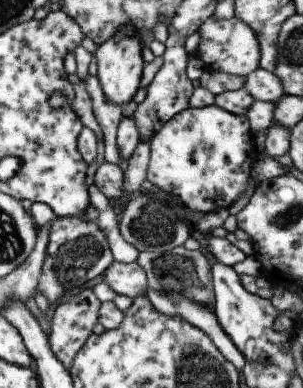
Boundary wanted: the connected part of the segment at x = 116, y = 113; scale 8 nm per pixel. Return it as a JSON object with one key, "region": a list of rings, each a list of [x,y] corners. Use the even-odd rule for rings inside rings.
{"region":[[[89,74],[84,81],[88,95],[92,99],[96,121],[102,127],[102,133],[104,133],[105,161],[120,165],[122,159],[120,159],[120,151],[118,151],[117,131],[123,117],[124,107],[116,105],[116,103],[110,103],[106,99],[97,76]]]}

